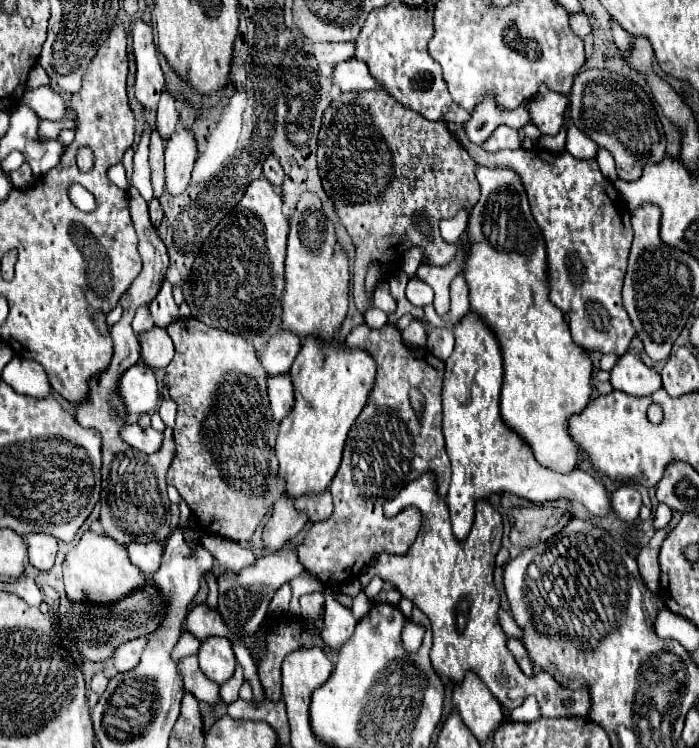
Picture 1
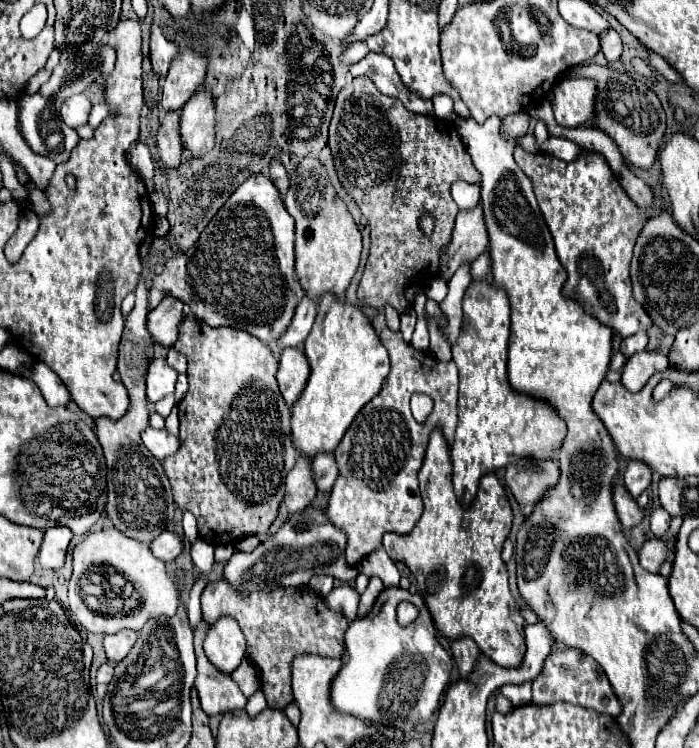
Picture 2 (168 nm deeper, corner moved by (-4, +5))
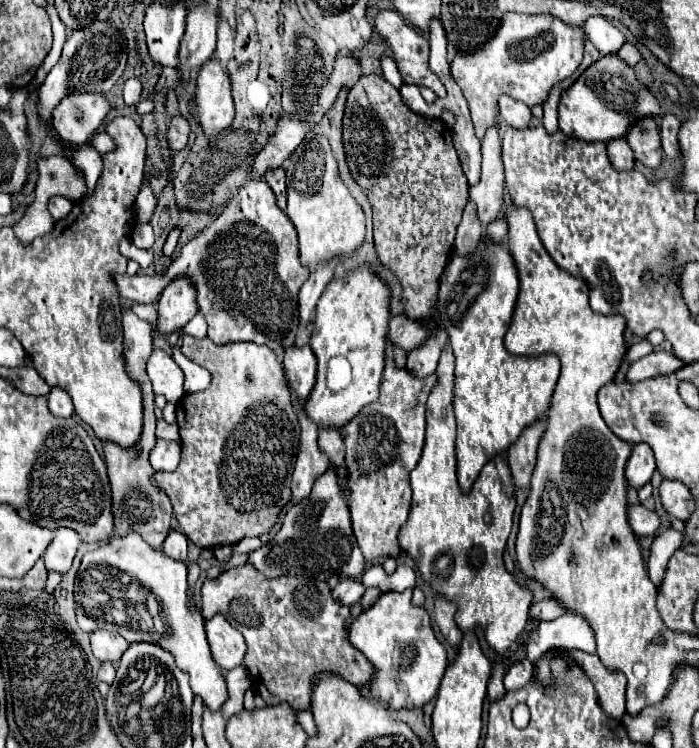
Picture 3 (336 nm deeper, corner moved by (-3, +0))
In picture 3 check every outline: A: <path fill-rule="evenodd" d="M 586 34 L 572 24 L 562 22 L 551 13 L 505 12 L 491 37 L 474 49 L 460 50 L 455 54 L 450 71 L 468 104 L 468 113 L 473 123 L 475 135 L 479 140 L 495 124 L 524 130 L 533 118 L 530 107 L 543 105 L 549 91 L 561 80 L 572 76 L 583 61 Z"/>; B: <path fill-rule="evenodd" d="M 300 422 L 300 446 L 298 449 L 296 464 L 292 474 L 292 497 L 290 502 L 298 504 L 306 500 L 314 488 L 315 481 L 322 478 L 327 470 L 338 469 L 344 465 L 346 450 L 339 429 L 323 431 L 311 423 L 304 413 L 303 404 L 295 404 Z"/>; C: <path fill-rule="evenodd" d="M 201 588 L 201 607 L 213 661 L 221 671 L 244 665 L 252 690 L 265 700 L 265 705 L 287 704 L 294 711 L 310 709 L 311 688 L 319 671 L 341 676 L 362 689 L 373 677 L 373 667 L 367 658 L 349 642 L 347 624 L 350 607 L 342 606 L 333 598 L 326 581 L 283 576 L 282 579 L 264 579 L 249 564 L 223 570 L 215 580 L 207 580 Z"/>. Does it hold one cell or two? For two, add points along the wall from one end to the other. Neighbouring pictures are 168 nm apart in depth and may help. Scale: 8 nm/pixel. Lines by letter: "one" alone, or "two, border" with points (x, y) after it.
A: two, border (530, 106), (503, 94), (497, 101), (499, 115), (503, 123)
B: two, border (319, 429), (316, 437), (317, 447), (328, 459), (331, 467)
C: two, border (205, 621), (219, 613), (242, 636), (245, 642), (244, 664)

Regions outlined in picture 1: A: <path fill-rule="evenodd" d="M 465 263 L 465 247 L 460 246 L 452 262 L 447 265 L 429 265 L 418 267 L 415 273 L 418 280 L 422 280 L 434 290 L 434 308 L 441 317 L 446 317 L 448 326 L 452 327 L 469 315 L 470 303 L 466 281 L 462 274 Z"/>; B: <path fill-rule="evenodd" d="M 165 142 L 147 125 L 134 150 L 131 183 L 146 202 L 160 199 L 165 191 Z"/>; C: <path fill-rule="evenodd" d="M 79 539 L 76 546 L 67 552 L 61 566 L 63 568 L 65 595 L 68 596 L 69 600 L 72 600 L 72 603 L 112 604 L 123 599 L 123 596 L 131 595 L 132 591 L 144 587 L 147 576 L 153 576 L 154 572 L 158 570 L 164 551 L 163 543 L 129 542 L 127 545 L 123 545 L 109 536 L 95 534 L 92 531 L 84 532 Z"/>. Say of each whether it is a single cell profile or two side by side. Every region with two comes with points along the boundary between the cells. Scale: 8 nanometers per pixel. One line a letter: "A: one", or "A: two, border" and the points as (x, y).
A: two, border (461, 273), (459, 272), (449, 284), (449, 308), (446, 317)
B: two, border (153, 130), (148, 139), (148, 165), (150, 168), (150, 185), (153, 198)
C: two, border (125, 545), (128, 558), (146, 576)

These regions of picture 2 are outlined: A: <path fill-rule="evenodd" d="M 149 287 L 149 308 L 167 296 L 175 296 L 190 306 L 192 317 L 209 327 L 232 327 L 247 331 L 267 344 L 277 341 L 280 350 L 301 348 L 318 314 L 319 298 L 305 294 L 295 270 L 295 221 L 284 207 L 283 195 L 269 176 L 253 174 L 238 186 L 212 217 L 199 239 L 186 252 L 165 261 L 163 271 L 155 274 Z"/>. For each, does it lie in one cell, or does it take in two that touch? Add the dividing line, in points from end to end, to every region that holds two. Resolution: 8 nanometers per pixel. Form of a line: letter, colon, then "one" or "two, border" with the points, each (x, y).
A: two, border (304, 293), (295, 307), (285, 331), (277, 340)

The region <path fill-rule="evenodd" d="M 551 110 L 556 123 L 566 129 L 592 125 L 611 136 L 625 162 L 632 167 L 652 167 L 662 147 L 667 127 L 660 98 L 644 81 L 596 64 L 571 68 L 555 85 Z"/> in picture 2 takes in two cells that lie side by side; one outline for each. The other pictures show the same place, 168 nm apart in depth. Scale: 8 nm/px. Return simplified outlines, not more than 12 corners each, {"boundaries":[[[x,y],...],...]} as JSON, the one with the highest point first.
{"boundaries":[[[596,64],[592,126],[629,166],[652,167],[667,120],[651,86]],[[564,75],[551,110],[566,129],[592,125],[594,79]]]}

